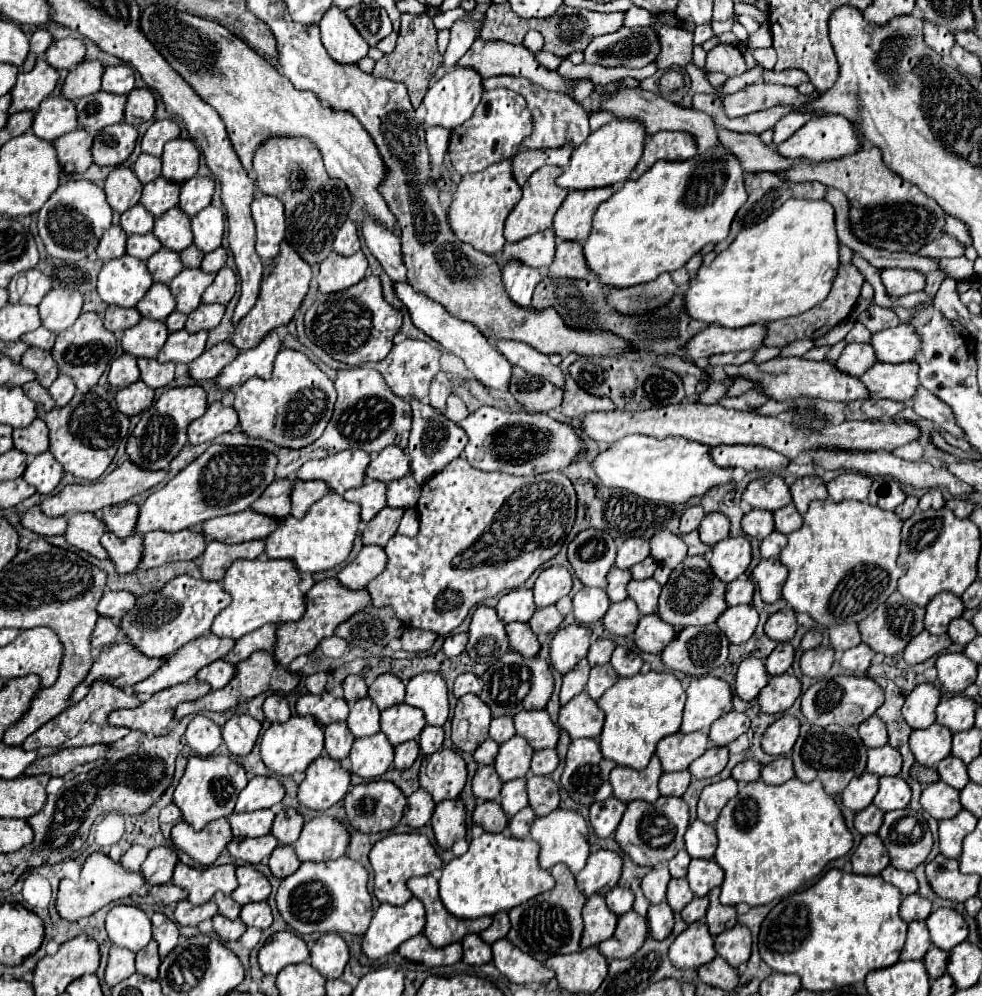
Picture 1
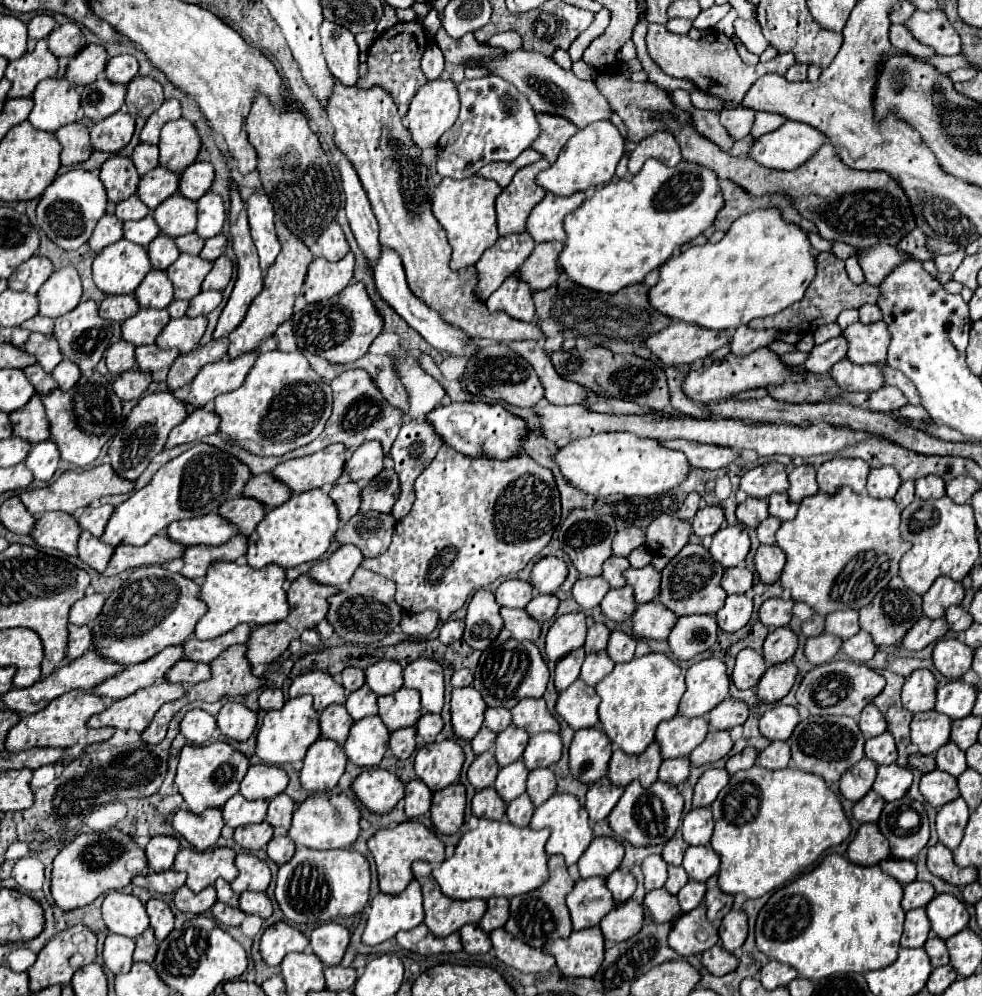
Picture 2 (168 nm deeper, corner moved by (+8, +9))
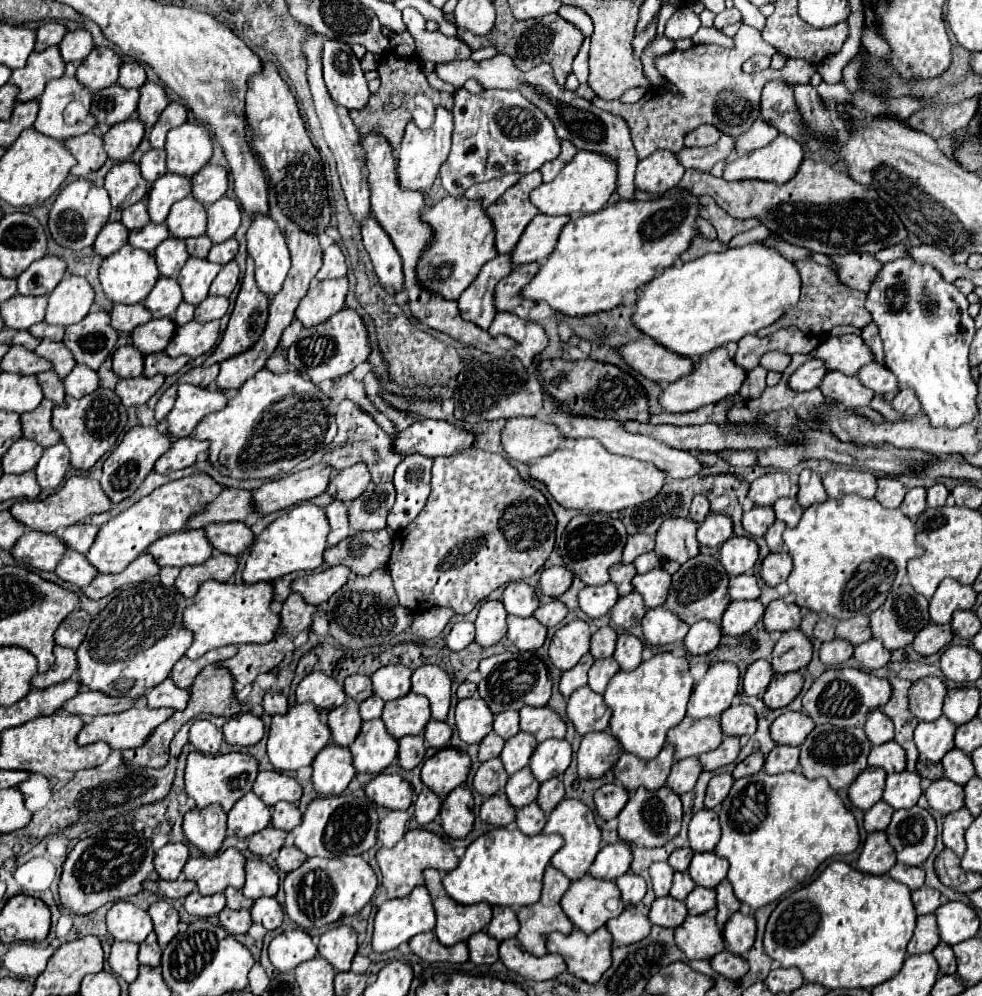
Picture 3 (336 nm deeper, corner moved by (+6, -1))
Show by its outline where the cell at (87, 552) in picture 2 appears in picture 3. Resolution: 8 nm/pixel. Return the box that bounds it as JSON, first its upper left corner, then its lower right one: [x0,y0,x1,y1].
[55,549,97,587]

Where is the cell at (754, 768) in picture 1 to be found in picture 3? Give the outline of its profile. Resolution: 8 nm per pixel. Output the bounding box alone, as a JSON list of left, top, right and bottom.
[733,753,765,779]

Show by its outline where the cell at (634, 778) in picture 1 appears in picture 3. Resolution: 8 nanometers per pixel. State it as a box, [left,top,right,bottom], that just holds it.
[613,743,673,793]

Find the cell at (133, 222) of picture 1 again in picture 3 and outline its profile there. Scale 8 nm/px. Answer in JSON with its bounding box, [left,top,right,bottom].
[121,201,149,229]

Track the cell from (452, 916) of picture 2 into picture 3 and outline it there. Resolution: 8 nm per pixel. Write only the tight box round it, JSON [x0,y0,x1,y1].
[425,869,491,941]

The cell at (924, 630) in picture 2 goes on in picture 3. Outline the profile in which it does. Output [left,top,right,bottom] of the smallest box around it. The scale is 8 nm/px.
[913,625,953,657]

